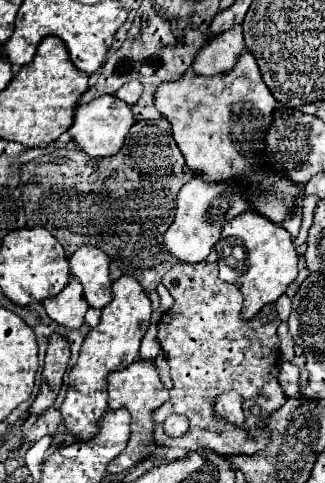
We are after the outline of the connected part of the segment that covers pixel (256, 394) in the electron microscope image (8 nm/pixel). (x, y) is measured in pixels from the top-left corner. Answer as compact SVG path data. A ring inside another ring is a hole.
M208 262L192 266L176 264L164 274L162 284L172 294L174 306L158 322L158 342L170 364L174 388L170 390L170 400L154 412L156 444L178 446L190 452L208 450L216 454L254 454L262 450L268 444L268 432L256 424L278 410L286 400L276 380L276 372L280 372L280 340L276 334L280 318L274 304L268 304L252 320L242 320L240 290L234 284L222 282L218 278L218 266ZM228 390L236 390L244 398L244 426L216 420L212 412L214 398ZM252 406L260 408L258 416L250 414ZM172 414L184 414L190 420L190 430L180 438L164 434L162 424ZM248 426L250 432L244 432Z

